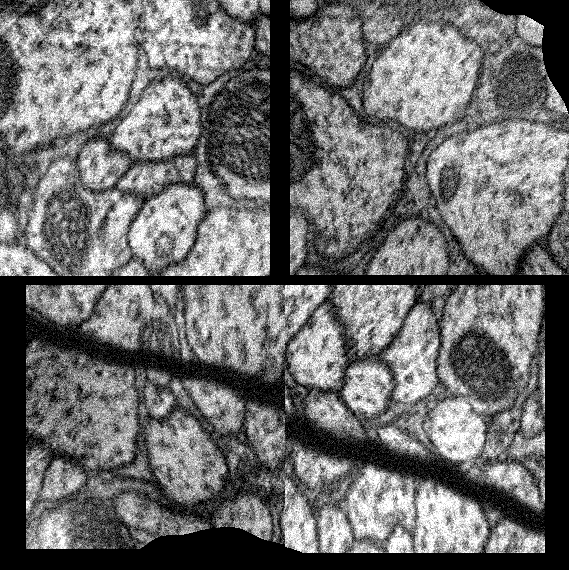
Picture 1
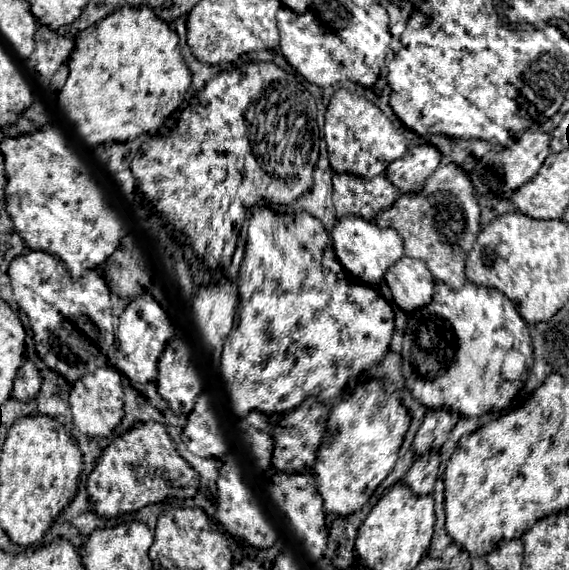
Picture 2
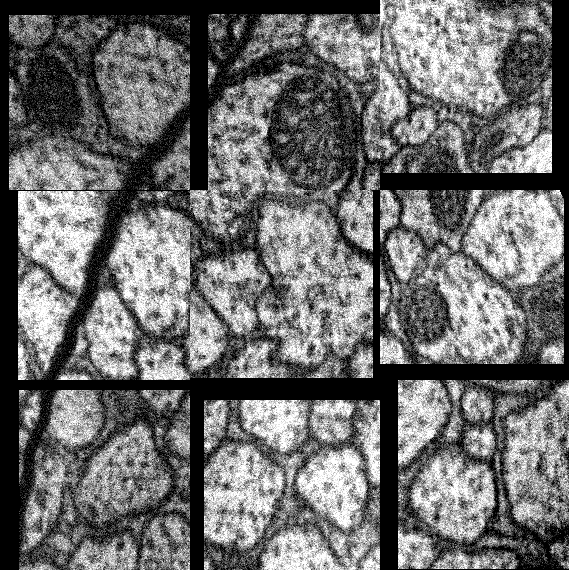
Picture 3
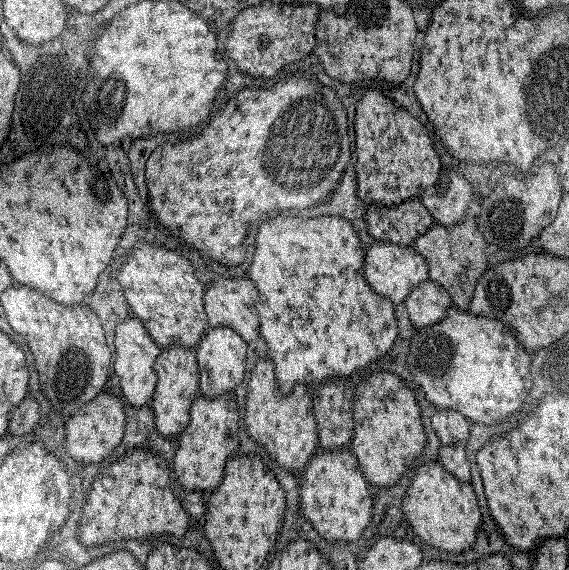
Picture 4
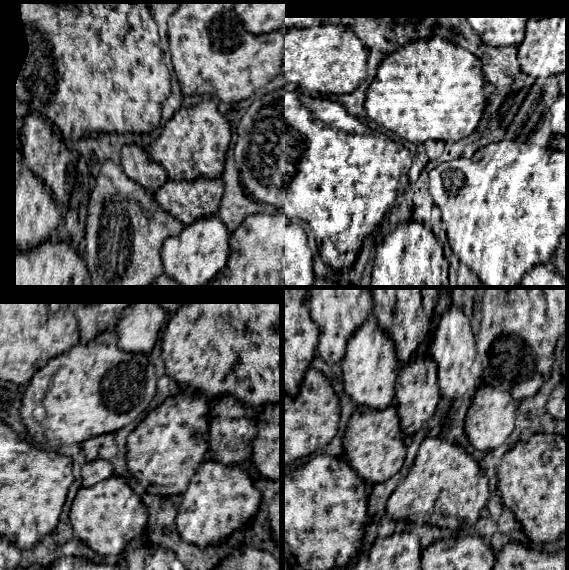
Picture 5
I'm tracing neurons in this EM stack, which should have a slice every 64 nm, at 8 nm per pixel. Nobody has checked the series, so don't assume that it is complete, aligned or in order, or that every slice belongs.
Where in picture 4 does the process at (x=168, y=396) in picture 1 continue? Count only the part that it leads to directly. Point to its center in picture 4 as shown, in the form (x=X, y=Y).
(x=453, y=458)

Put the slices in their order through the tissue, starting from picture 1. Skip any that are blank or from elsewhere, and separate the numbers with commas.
1, 3, 5, 2, 4

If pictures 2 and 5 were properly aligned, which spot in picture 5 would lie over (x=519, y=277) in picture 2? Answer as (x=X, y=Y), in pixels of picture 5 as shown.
(x=28, y=347)

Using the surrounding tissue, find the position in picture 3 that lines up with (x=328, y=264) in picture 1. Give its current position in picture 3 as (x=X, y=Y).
(x=230, y=239)

